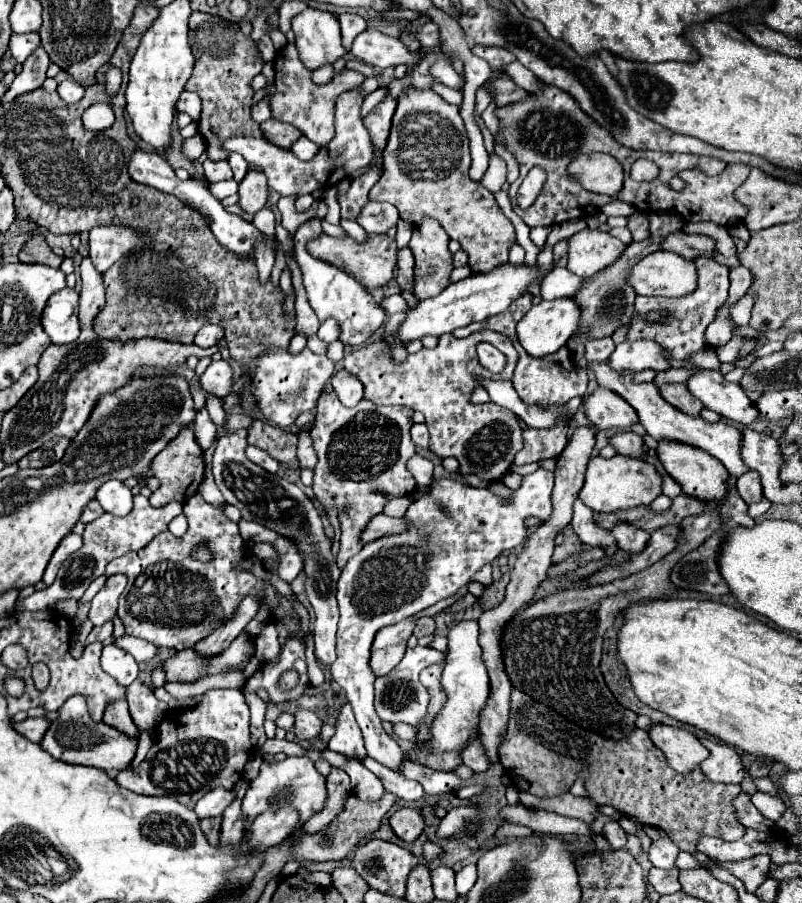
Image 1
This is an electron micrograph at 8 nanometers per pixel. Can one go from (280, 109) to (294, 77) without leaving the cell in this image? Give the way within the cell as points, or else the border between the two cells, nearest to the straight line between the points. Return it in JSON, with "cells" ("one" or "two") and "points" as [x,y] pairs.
{"cells":"one","points":[[285,100]]}

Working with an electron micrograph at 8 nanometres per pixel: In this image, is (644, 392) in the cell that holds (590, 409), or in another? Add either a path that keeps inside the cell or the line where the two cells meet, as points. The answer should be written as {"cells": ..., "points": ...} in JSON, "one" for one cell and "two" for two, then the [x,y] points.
{"cells":"two","points":[[599,386],[610,389],[613,393],[617,393],[619,397],[627,401],[637,412],[640,423]]}

